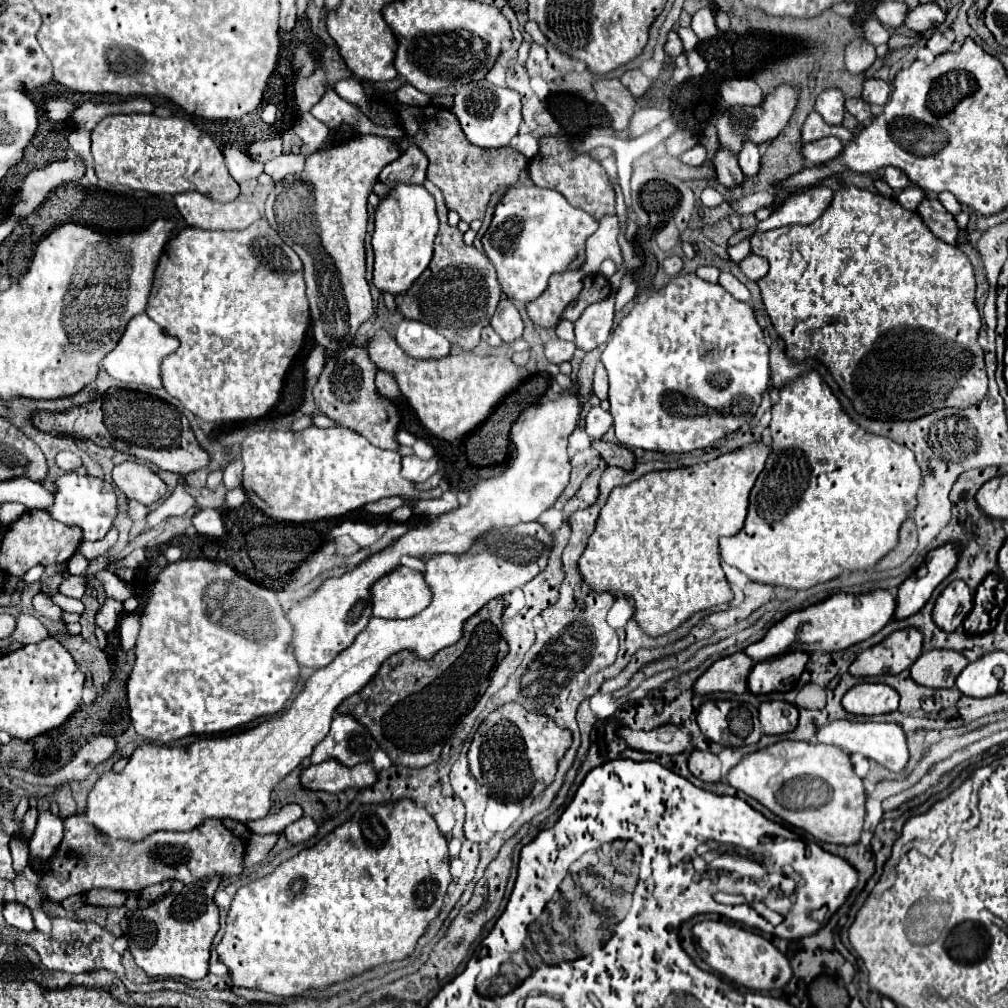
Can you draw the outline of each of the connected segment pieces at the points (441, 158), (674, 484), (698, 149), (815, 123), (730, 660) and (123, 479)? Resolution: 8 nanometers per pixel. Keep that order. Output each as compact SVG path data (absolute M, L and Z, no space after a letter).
M385 94L385 102L393 104L393 108L399 110L399 122L405 128L405 138L399 142L399 146L405 150L409 144L417 144L425 152L425 156L429 158L427 178L443 190L447 208L455 210L461 220L468 224L474 220L482 220L491 194L499 186L515 186L519 182L519 174L527 166L527 158L515 148L507 146L497 150L485 150L473 146L465 138L457 116L447 108L433 104L423 108L401 106L395 102L393 94Z
M757 440L709 462L643 474L635 482L613 490L599 514L595 532L579 558L579 570L585 582L597 592L611 590L615 596L625 594L635 598L635 620L649 636L667 634L695 612L731 602L733 592L719 564L721 556L717 540L721 536L733 536L743 528L749 508L749 492L761 474L767 456L769 446Z
M693 146L691 150L687 150L685 154L681 154L679 158L683 164L687 166L693 166L693 168L701 168L705 166L705 160L707 160L707 152L703 146Z
M811 110L811 114L807 116L801 132L803 132L803 142L813 142L823 136L839 136L847 144L853 138L853 134L843 126L829 126L815 110Z
M735 652L713 662L707 672L695 682L697 694L711 694L711 692L747 692L747 678L753 670L753 660L745 652Z
M123 462L113 468L115 486L129 498L145 506L159 502L165 496L165 482L145 464Z

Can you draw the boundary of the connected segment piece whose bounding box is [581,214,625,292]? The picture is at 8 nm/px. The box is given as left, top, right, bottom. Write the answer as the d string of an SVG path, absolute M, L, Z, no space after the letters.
M603 216L599 220L599 228L595 234L589 236L587 240L587 258L583 264L583 274L593 274L599 272L599 266L605 258L611 258L617 264L617 274L613 274L613 278L609 278L613 292L619 288L619 282L625 274L623 266L621 266L621 250L617 244L617 234L619 234L619 220L617 216Z

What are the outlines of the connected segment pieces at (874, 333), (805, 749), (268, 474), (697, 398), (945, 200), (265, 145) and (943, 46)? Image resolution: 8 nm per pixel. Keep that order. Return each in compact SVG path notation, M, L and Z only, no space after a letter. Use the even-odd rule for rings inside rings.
M843 186L841 190L835 192L829 210L825 210L825 214L819 220L815 220L813 224L793 224L793 226L759 232L751 238L751 252L767 258L769 262L769 274L759 280L759 288L761 288L765 310L773 322L773 328L779 334L779 338L785 342L785 352L795 360L803 360L805 356L817 356L821 362L825 362L835 382L841 386L843 394L853 402L859 414L877 420L889 420L889 418L913 420L929 412L935 412L939 408L949 408L949 406L969 408L985 398L987 372L983 362L983 350L977 344L981 318L975 308L973 266L957 246L951 246L941 238L937 238L917 212L901 208L901 204L893 198L883 198L881 194L859 190L855 186Z
M791 740L775 742L763 750L747 754L737 766L733 766L727 772L725 780L735 790L761 802L785 824L803 830L817 842L845 844L845 846L859 842L859 836L863 832L867 796L861 778L853 772L849 754L837 746L791 742ZM801 776L807 776L807 804L811 806L799 810L787 810L777 802L777 792L783 788L787 780L795 780ZM813 804L823 804L823 806L813 806Z
M309 426L301 432L253 432L241 444L241 462L245 466L243 490L249 502L279 522L301 524L341 518L391 496L409 496L415 500L441 496L441 488L417 490L413 482L401 476L399 452L381 450L341 426Z
M695 274L675 276L671 278L661 290L657 290L653 296L649 296L645 302L637 302L633 310L619 322L619 326L613 330L607 348L601 356L601 362L605 364L609 372L609 402L611 402L611 414L613 414L613 428L617 440L627 448L643 448L643 450L657 450L657 452L671 452L671 454L683 454L693 452L701 448L709 448L719 438L739 430L743 424L751 422L759 404L761 396L769 384L769 346L765 344L763 330L759 328L753 310L749 304L729 296L719 284L709 284Z
M941 192L941 194L939 194L939 200L941 200L941 204L943 204L951 214L961 212L961 204L957 202L957 198L955 198L951 192Z
M273 136L273 138L267 138L267 140L259 140L259 142L253 142L249 148L247 148L247 154L259 162L259 164L265 164L277 156L283 154L283 140L281 136Z
M935 32L935 34L927 40L927 48L929 48L933 54L943 54L943 52L947 52L947 50L951 48L951 44L949 44L949 40L947 40L941 32Z

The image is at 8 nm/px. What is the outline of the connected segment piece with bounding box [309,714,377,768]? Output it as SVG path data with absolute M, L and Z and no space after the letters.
M337 714L329 736L315 746L313 754L309 756L311 764L321 764L325 760L337 760L343 766L357 766L361 762L369 762L377 752L377 744L369 738L367 730L353 722L349 716Z

